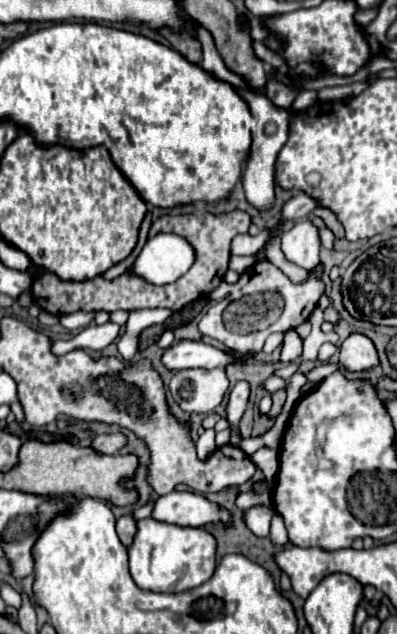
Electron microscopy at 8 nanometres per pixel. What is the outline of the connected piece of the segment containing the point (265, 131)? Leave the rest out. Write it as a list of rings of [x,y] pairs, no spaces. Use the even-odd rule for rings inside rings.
[[[244,92],[242,96],[248,102],[252,118],[254,118],[252,148],[250,148],[250,158],[242,176],[242,184],[244,184],[244,194],[248,202],[264,210],[274,204],[274,164],[276,164],[278,152],[282,150],[282,144],[286,144],[286,136],[290,134],[290,110],[274,108],[274,104],[270,104],[270,98],[264,92],[260,94]]]

